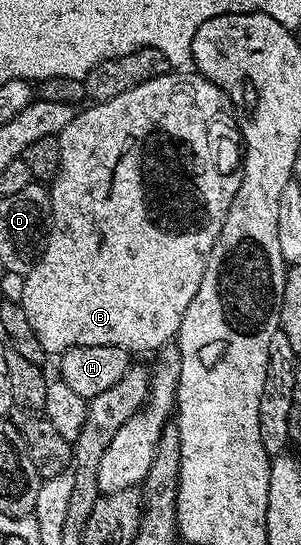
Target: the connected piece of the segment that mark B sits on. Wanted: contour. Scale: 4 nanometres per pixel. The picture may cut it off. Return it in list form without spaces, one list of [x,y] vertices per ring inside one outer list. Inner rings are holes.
[[[172,70],[161,78],[153,78],[149,82],[141,82],[141,86],[133,86],[133,90],[125,90],[125,94],[117,94],[117,98],[100,100],[87,107],[91,108],[85,109],[84,112],[83,109],[76,111],[73,122],[69,122],[69,126],[65,126],[65,130],[58,134],[61,166],[49,184],[51,228],[47,232],[47,245],[43,247],[39,261],[21,280],[21,303],[25,318],[29,318],[29,326],[33,326],[33,334],[37,334],[37,342],[41,342],[44,353],[47,354],[61,354],[77,346],[117,346],[129,354],[151,351],[154,353],[158,349],[168,347],[178,337],[181,318],[185,318],[185,310],[189,310],[189,302],[193,302],[193,294],[197,294],[201,278],[205,278],[205,266],[221,234],[221,226],[225,226],[229,206],[243,181],[241,137],[235,106],[218,86],[198,72]]]

